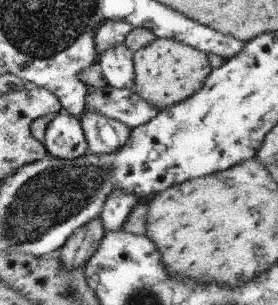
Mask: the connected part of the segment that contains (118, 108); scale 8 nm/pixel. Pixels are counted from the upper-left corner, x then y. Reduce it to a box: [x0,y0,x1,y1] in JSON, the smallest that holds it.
[83,84,159,130]

